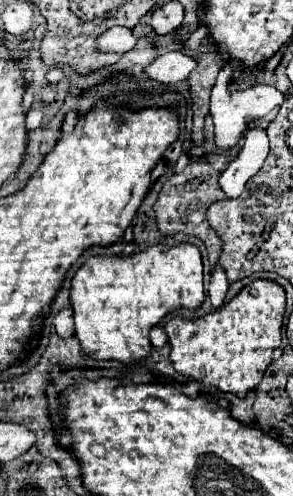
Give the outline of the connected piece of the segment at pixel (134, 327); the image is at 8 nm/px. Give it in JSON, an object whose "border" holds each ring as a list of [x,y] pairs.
{"border":[[[154,244],[142,250],[140,254],[132,254],[128,258],[122,256],[92,256],[86,264],[76,272],[70,288],[70,304],[74,312],[76,338],[82,344],[82,354],[94,360],[118,360],[118,362],[136,362],[144,360],[150,354],[150,330],[162,322],[164,316],[188,308],[196,310],[204,302],[204,286],[202,286],[202,258],[194,244],[180,246],[164,246]]]}

